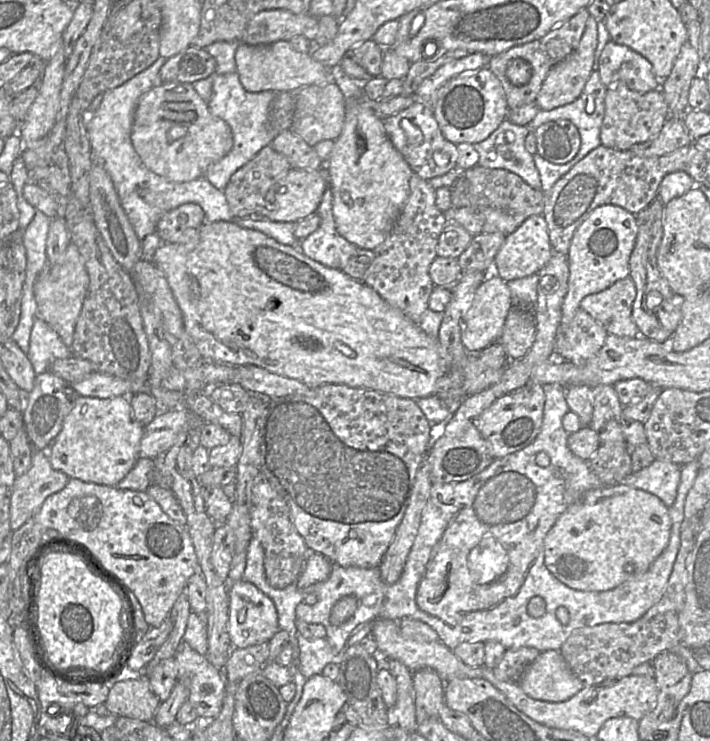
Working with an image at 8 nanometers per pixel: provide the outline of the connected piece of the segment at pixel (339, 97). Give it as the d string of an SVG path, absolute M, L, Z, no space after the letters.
M334 83L309 85L295 92L295 112L291 129L309 146L314 147L323 140L336 140L345 120L345 98L340 88Z

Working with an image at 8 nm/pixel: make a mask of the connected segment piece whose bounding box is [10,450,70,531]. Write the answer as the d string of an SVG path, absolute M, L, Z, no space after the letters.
M34 450L29 470L15 478L10 500L11 530L18 530L33 517L45 499L62 490L69 479L52 468L47 451Z

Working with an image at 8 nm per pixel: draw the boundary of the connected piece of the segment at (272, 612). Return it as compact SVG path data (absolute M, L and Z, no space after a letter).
M244 579L233 584L228 597L228 633L232 647L246 648L270 641L279 630L278 614L273 601L259 588Z

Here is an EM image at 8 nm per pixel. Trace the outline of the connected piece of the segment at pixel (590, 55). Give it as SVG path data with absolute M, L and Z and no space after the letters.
M589 16L576 50L567 58L553 66L548 72L534 102L540 110L553 110L554 108L569 104L582 94L584 86L593 70L594 55L598 43L597 22L597 19Z

